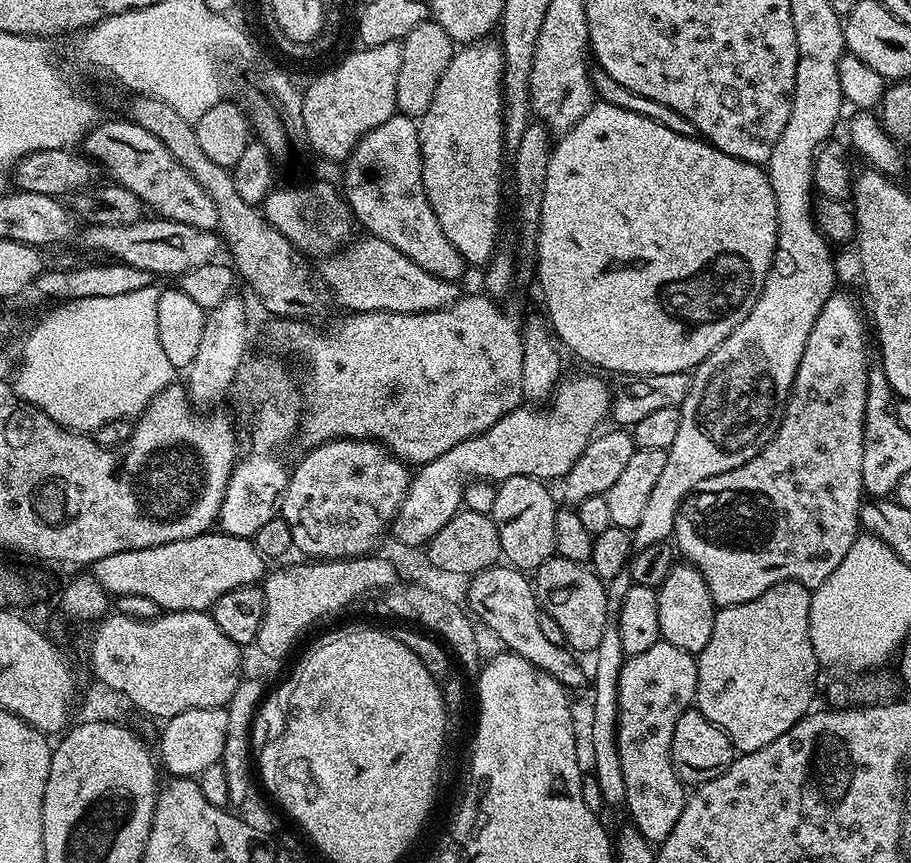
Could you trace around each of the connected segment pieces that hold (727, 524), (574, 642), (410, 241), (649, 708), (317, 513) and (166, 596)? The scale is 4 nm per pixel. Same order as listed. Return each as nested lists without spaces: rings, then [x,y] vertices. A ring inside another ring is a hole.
[[[837,290],[833,292],[832,296],[822,306],[822,310],[818,314],[818,318],[814,322],[814,330],[810,330],[810,338],[806,338],[806,350],[802,354],[802,362],[798,366],[798,374],[792,383],[792,394],[788,398],[788,404],[784,407],[784,417],[778,426],[778,430],[774,434],[774,438],[765,446],[762,451],[754,458],[750,458],[750,462],[746,462],[737,468],[731,468],[726,474],[718,474],[714,478],[706,478],[700,484],[700,487],[691,492],[687,498],[678,506],[678,514],[674,518],[674,530],[671,534],[671,539],[674,541],[674,548],[677,553],[680,552],[685,561],[693,564],[695,568],[702,574],[702,578],[706,582],[706,586],[710,590],[710,598],[720,608],[729,608],[735,604],[742,602],[750,602],[754,598],[758,598],[758,594],[766,594],[766,590],[770,590],[770,586],[781,584],[787,580],[797,580],[800,584],[805,584],[810,590],[817,588],[822,582],[826,582],[826,578],[830,578],[830,574],[834,574],[834,570],[838,570],[838,562],[842,562],[846,558],[846,554],[852,550],[852,545],[857,543],[858,529],[860,528],[860,506],[862,497],[865,495],[864,483],[862,482],[862,442],[864,441],[864,415],[866,414],[866,394],[868,393],[868,370],[870,361],[868,361],[868,340],[864,337],[864,320],[866,324],[866,316],[860,313],[860,308],[856,305],[856,300],[848,292]]]
[[[553,555],[551,560],[535,569],[534,595],[543,615],[558,622],[558,630],[562,630],[564,635],[564,644],[573,653],[595,653],[598,642],[602,642],[602,630],[606,630],[606,618],[610,613],[605,581],[598,579],[591,567],[564,556]]]
[[[395,115],[390,117],[382,126],[370,130],[363,138],[356,143],[354,150],[349,154],[347,160],[343,161],[344,188],[342,195],[352,210],[355,223],[360,224],[369,236],[382,238],[382,242],[390,242],[394,250],[402,250],[410,262],[418,262],[422,270],[434,274],[443,280],[459,281],[460,275],[466,269],[466,262],[458,250],[442,234],[442,226],[438,226],[438,218],[430,206],[430,202],[424,193],[422,182],[422,162],[420,161],[420,133],[418,124],[411,116]]]
[[[660,639],[650,650],[627,657],[618,678],[616,741],[631,823],[650,842],[663,842],[684,809],[686,785],[672,765],[674,726],[696,698],[696,656]]]
[[[331,440],[330,442],[326,442],[325,444],[320,444],[316,448],[309,448],[307,451],[303,453],[305,456],[301,458],[300,461],[296,464],[296,469],[293,467],[291,469],[289,478],[288,478],[288,485],[286,486],[286,490],[284,491],[283,497],[278,505],[279,511],[282,513],[284,520],[286,523],[290,526],[290,534],[292,535],[292,547],[295,549],[295,551],[298,553],[301,552],[301,557],[304,558],[315,558],[317,561],[323,562],[326,560],[338,560],[341,558],[355,558],[358,556],[366,556],[369,555],[373,551],[372,548],[375,546],[376,543],[380,540],[380,535],[383,534],[383,532],[387,533],[389,529],[391,529],[392,526],[392,520],[396,516],[396,511],[400,509],[400,504],[404,500],[404,494],[408,491],[408,481],[410,479],[410,468],[409,465],[405,464],[404,461],[399,460],[397,456],[392,455],[391,452],[388,451],[387,448],[384,447],[383,444],[375,441],[375,440]]]
[[[209,530],[194,538],[98,558],[90,566],[90,575],[112,598],[142,594],[164,612],[203,612],[222,594],[263,581],[266,561],[251,539]]]

